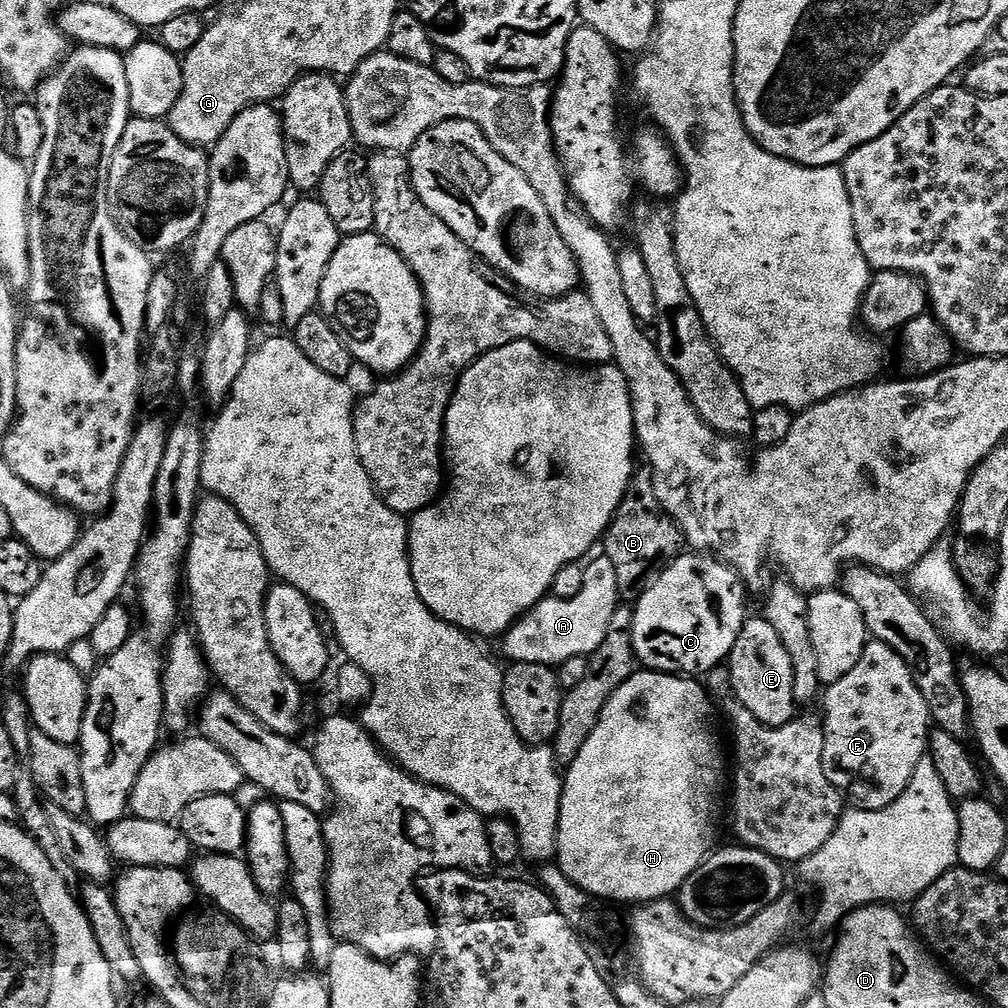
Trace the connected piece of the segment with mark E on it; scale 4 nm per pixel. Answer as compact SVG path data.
M763 618L752 619L745 619L738 642L734 642L734 650L726 661L732 682L731 695L742 702L758 722L771 728L786 726L798 712L794 698L794 662L790 662L790 653L782 646L782 638L778 638L774 626Z

